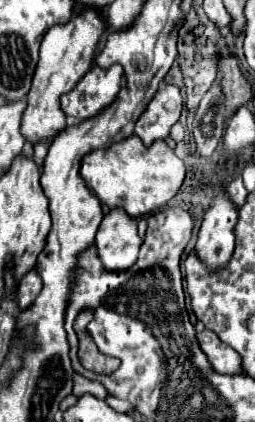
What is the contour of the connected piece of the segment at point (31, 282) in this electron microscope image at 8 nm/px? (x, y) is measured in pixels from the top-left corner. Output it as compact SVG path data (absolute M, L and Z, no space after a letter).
M33 267L31 273L27 273L19 283L19 291L17 291L19 307L23 311L29 309L29 305L33 305L39 291L41 291L41 277L37 277L37 267Z

